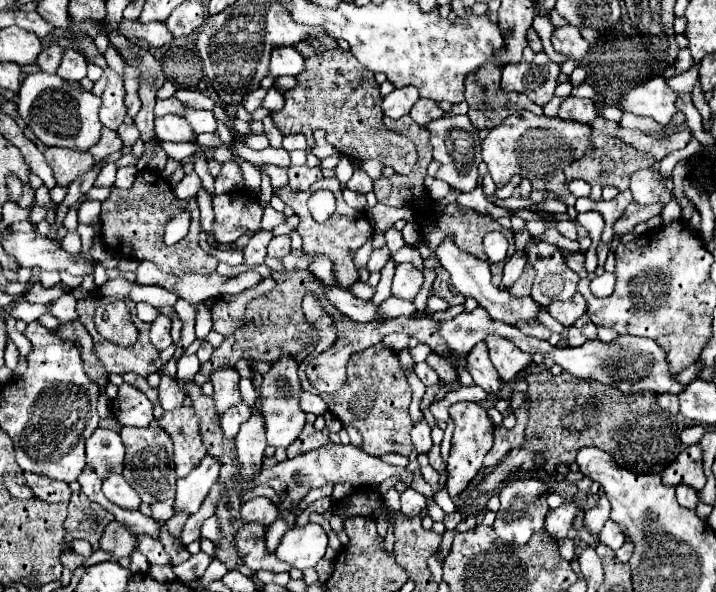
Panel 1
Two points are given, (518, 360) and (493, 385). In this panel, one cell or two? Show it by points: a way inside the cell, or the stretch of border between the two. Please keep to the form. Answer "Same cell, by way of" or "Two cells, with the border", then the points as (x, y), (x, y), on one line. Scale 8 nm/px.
Two cells, with the border (485, 342), (492, 364), (494, 365), (494, 368), (496, 368), (497, 370), (497, 375), (500, 375), (500, 378), (503, 380), (503, 383)

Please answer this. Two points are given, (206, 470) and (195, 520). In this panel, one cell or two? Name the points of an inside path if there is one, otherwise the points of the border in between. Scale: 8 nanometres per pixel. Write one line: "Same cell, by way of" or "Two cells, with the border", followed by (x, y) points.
Two cells, with the border (191, 515), (195, 514), (202, 507), (204, 500), (208, 497), (208, 494), (210, 493), (210, 490), (216, 485), (216, 482), (219, 481)

